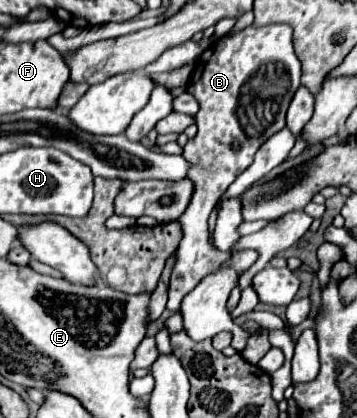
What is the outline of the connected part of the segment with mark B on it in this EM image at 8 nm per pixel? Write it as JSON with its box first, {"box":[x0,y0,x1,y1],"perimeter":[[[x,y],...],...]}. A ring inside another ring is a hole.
{"box":[166,24,300,312],"perimeter":[[[268,24],[262,28],[248,26],[244,30],[226,34],[220,40],[212,42],[212,46],[206,52],[202,52],[202,56],[196,60],[196,68],[188,84],[188,92],[194,94],[200,102],[200,110],[196,114],[198,134],[192,140],[188,140],[182,152],[182,156],[190,164],[188,176],[194,180],[194,198],[190,200],[186,214],[182,214],[180,218],[184,236],[182,236],[182,244],[178,244],[178,250],[176,250],[178,262],[170,278],[168,304],[166,304],[168,310],[178,312],[184,296],[192,291],[205,276],[218,272],[220,266],[230,260],[228,252],[220,252],[208,242],[208,216],[216,200],[230,186],[230,182],[234,182],[234,178],[252,164],[252,158],[256,150],[262,146],[262,142],[266,142],[272,134],[276,134],[286,126],[286,110],[298,86],[300,86],[300,62],[292,48],[292,28],[286,24]]]}

